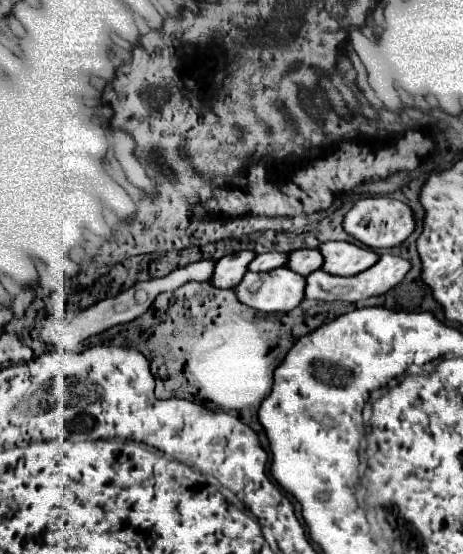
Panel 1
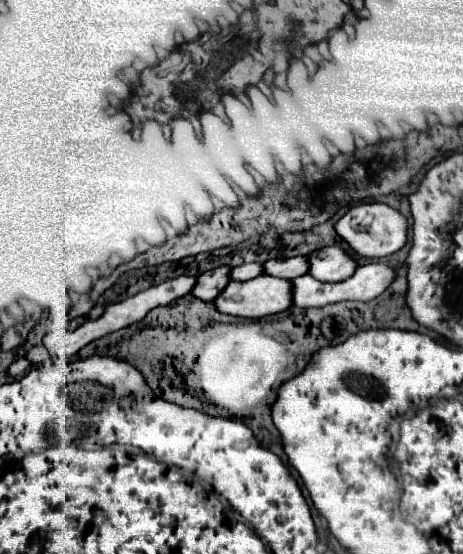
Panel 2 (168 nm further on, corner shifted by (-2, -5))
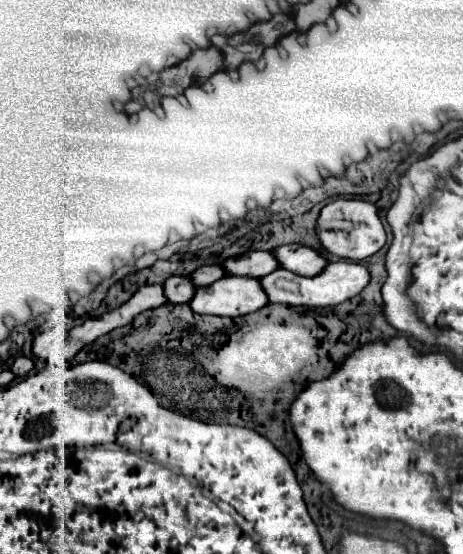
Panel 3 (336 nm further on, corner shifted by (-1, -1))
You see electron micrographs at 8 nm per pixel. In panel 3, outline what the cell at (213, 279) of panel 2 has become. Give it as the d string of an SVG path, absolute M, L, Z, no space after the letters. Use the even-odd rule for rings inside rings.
M170 277L164 283L164 295L168 303L188 303L194 295L194 285L186 277Z

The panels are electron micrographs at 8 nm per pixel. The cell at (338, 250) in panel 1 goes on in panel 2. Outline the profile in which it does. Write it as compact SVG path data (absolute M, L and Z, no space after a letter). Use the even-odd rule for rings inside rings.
M321 247L309 257L309 275L319 281L345 281L357 269L357 261L347 255L341 247Z

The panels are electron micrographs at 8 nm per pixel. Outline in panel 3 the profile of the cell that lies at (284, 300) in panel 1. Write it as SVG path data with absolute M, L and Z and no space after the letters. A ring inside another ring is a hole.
M224 277L208 287L198 287L188 303L194 313L240 317L262 309L268 303L258 279L252 277Z

